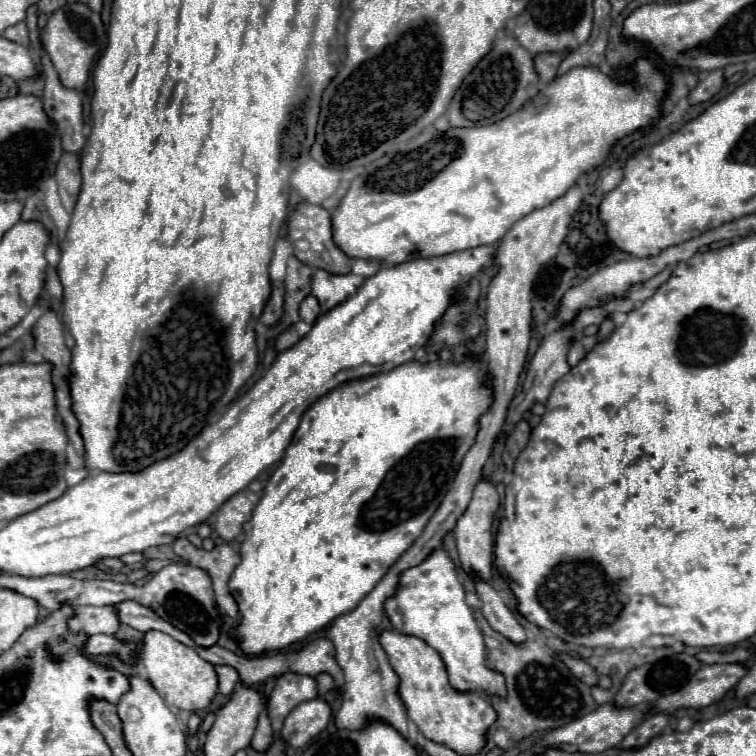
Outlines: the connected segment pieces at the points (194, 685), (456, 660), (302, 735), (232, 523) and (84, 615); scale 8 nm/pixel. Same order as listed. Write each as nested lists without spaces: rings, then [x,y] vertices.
[[[150,630],[144,634],[140,664],[144,666],[146,678],[166,700],[166,704],[176,706],[180,710],[188,710],[188,712],[204,710],[212,702],[214,694],[218,692],[218,676],[214,666],[202,660],[192,648],[180,644],[178,640],[170,638],[164,632]]]
[[[444,548],[432,550],[430,556],[400,574],[396,594],[384,602],[384,610],[392,626],[402,634],[412,634],[428,642],[444,660],[450,684],[456,692],[484,692],[506,694],[506,680],[494,674],[486,662],[484,634],[480,632],[472,608],[466,604],[466,592],[456,576],[452,558]]]
[[[318,698],[302,702],[284,720],[282,738],[292,748],[302,748],[326,728],[328,720],[330,720],[330,706],[326,702]]]
[[[242,490],[234,494],[230,500],[226,500],[222,508],[216,512],[216,526],[214,526],[216,534],[226,542],[234,540],[242,532],[242,524],[250,520],[250,514],[258,498],[260,496],[250,490]]]
[[[72,606],[74,616],[68,618],[70,634],[114,634],[120,626],[120,620],[112,606]]]

